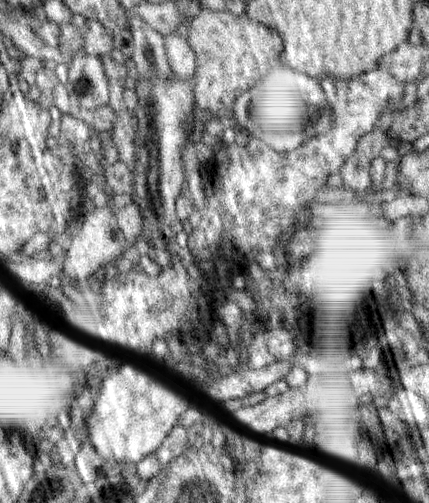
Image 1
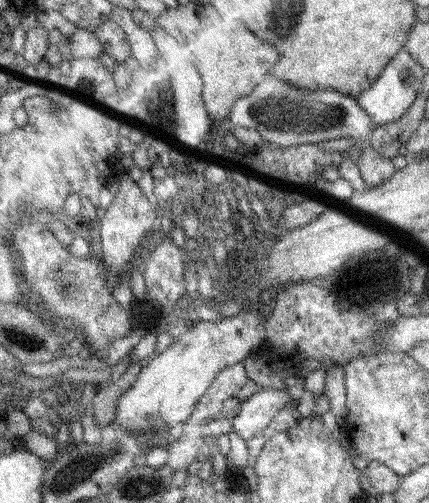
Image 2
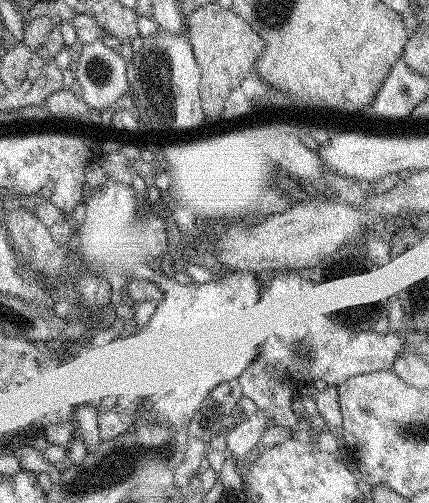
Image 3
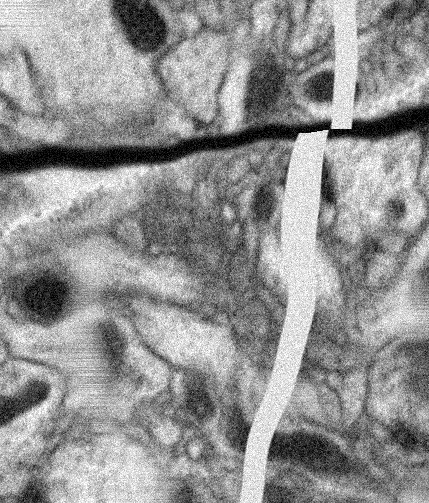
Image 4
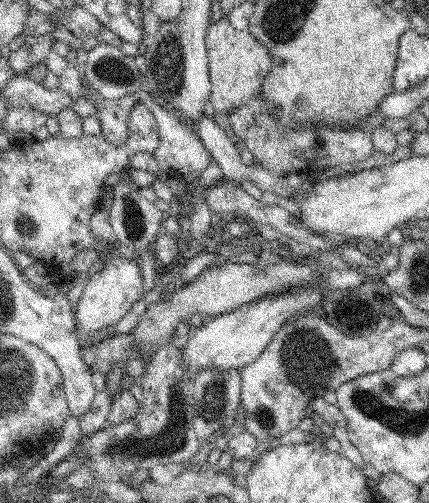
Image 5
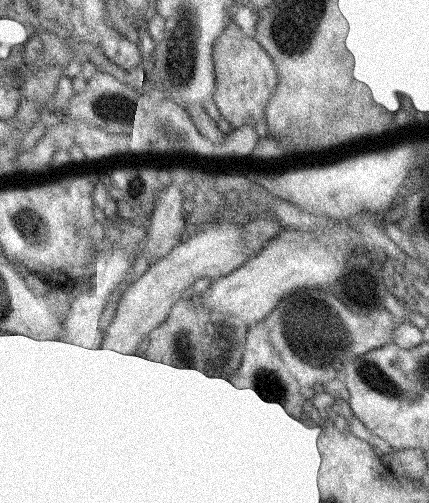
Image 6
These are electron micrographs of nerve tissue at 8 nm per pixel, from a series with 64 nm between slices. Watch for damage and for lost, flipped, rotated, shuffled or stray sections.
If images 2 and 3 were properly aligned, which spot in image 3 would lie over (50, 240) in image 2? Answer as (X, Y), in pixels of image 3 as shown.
(30, 217)

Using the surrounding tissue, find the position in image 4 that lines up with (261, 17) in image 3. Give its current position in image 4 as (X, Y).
(155, 37)

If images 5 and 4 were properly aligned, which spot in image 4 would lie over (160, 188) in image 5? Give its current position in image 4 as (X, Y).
(234, 170)

